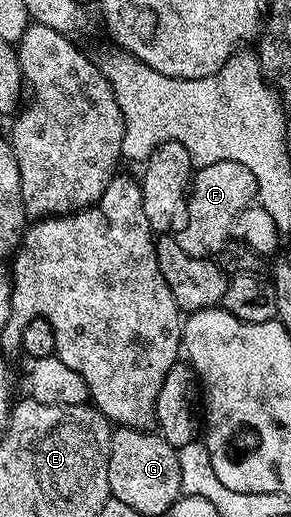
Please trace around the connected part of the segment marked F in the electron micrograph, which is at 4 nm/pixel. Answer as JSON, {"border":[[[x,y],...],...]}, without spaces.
{"border":[[[213,162],[196,167],[187,197],[187,214],[177,232],[181,250],[202,260],[218,257],[219,251],[232,239],[237,214],[241,214],[256,196],[253,174],[249,174],[249,169],[241,166],[241,162]]]}

